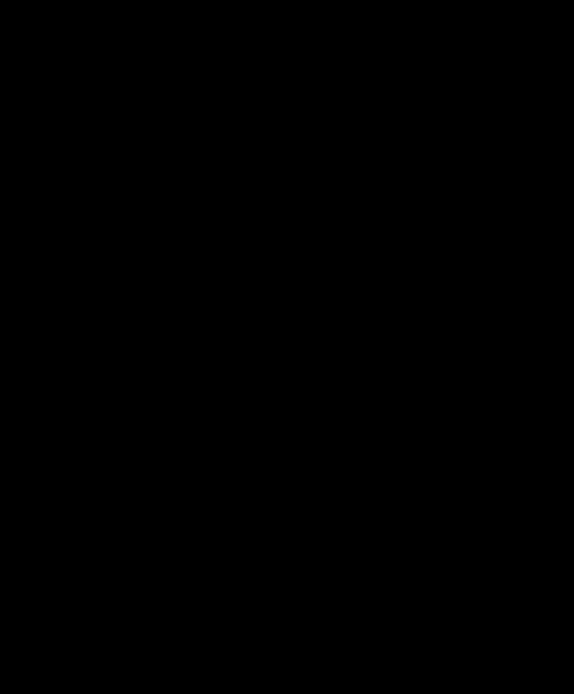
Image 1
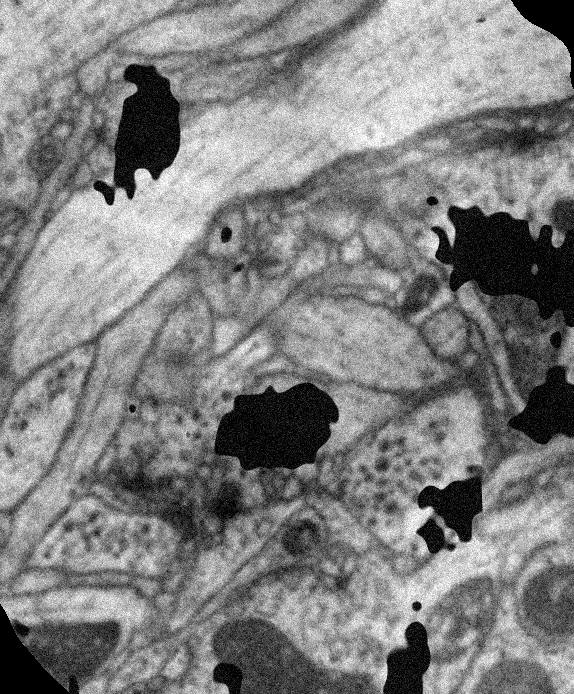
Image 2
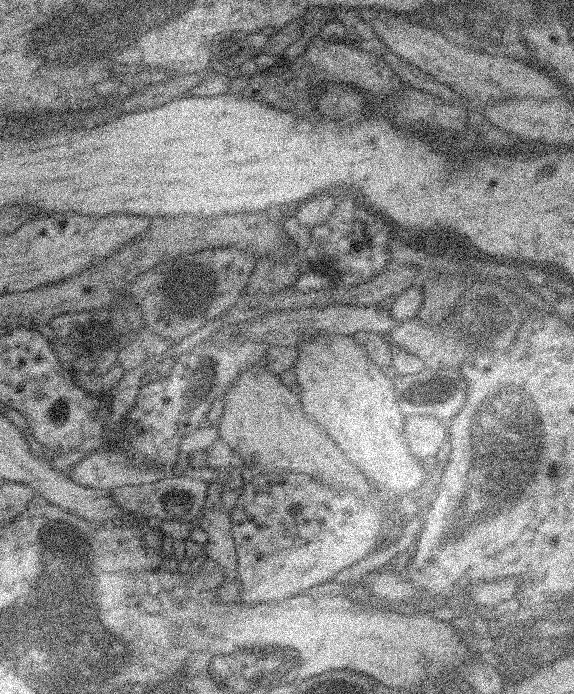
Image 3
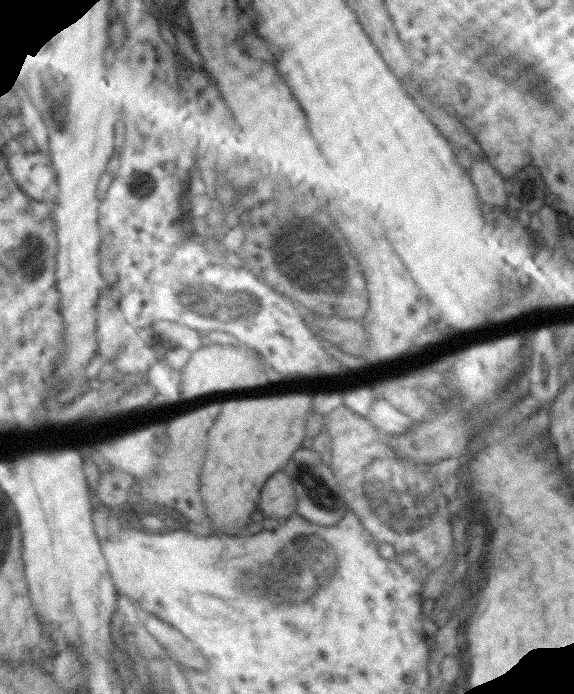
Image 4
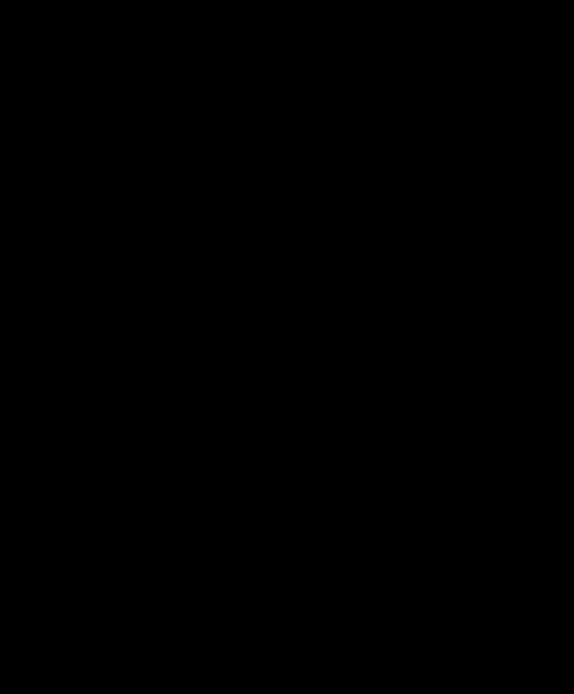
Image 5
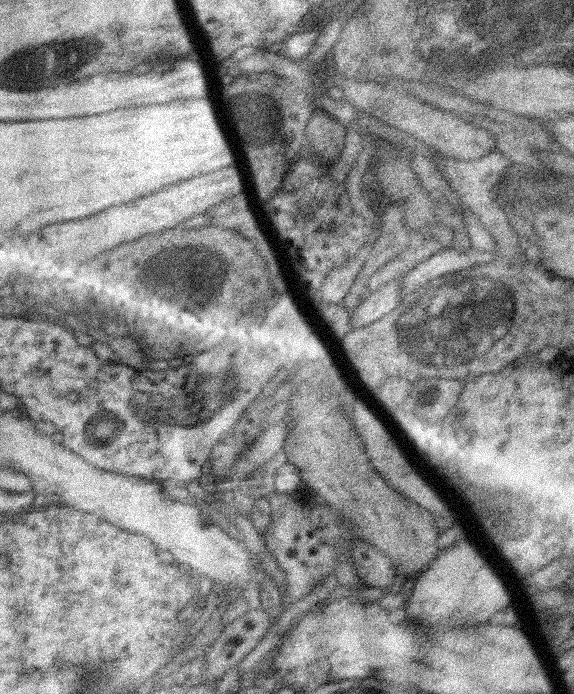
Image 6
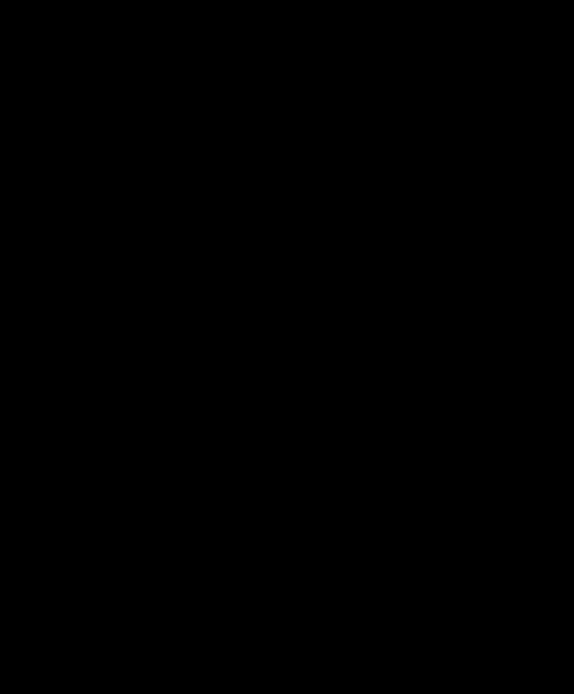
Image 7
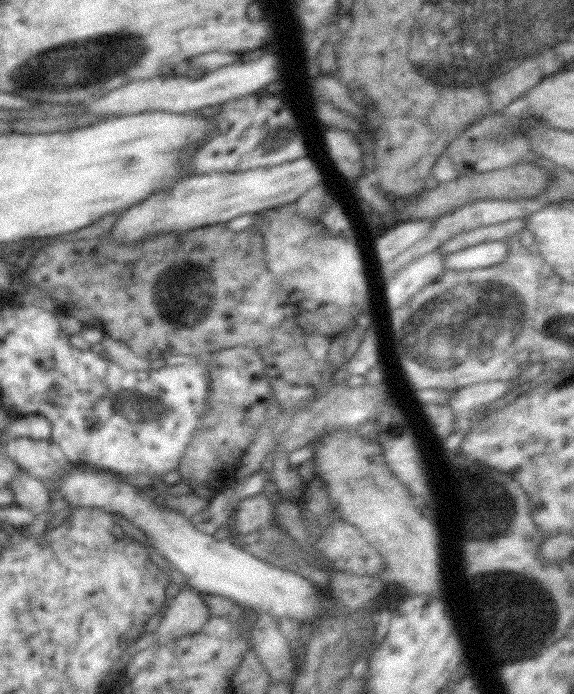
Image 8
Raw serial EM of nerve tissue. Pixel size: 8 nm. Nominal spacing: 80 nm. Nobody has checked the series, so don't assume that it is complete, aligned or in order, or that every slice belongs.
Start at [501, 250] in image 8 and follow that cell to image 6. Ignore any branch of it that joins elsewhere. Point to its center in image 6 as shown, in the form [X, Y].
[443, 262]

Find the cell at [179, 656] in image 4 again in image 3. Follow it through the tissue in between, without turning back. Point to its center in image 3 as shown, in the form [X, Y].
[491, 594]

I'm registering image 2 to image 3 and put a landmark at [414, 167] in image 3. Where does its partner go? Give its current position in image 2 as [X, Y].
[269, 127]

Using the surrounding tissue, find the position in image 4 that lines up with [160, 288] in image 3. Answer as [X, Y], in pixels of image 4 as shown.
[299, 229]

